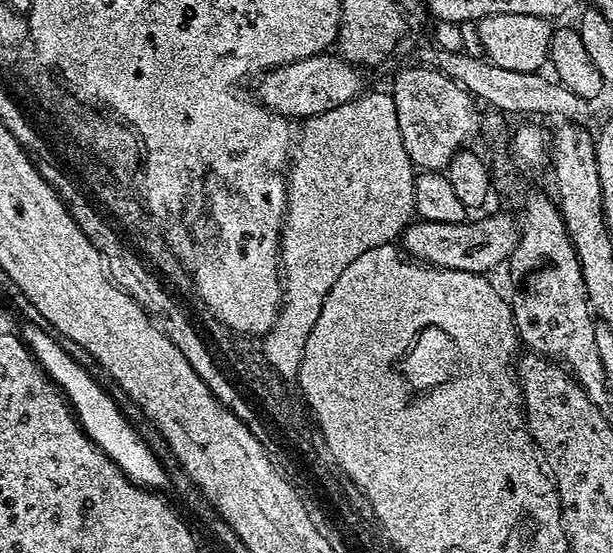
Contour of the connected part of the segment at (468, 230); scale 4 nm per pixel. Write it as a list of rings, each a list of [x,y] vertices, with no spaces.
[[[490,214],[483,222],[424,222],[411,221],[402,231],[400,246],[411,259],[427,266],[439,266],[441,270],[459,270],[485,275],[509,259],[518,242],[518,227],[513,217],[506,214]]]

